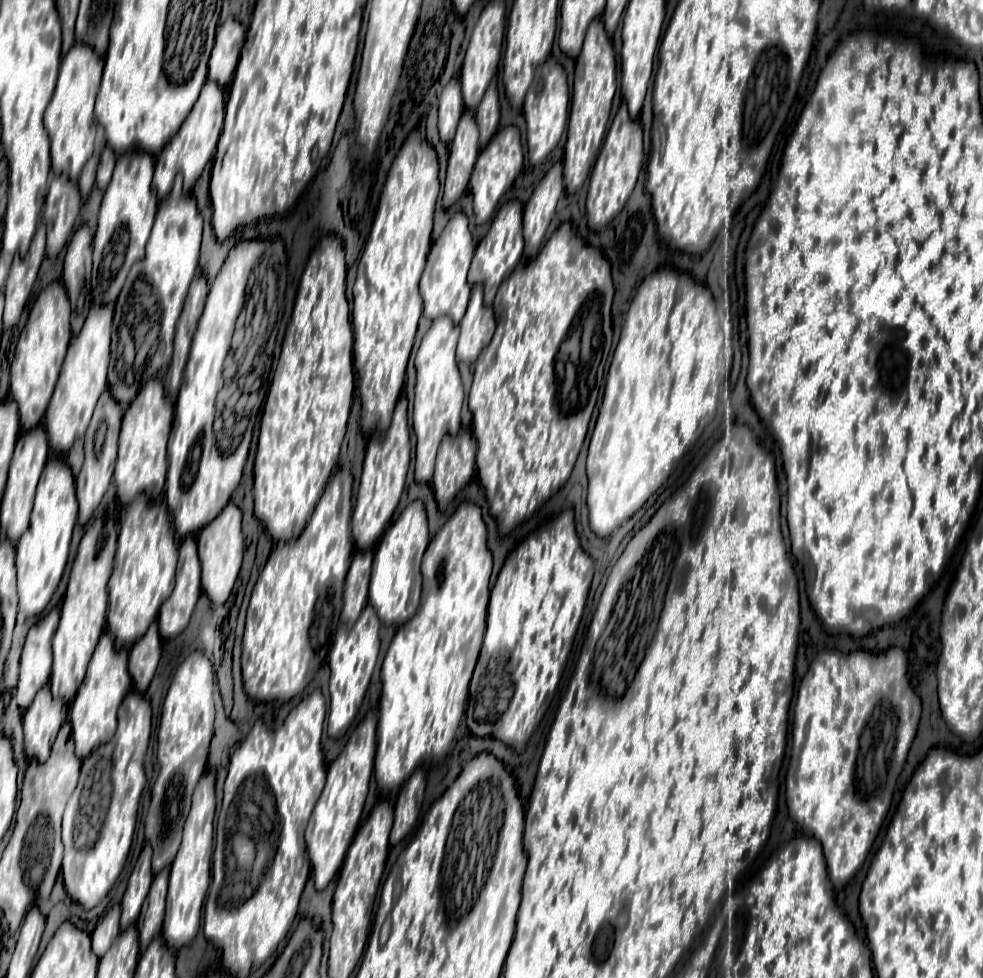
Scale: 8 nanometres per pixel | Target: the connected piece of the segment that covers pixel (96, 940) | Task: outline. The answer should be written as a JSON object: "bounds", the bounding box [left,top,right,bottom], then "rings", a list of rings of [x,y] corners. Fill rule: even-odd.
{"bounds":[92,904,120,956],"rings":[[[110,904],[106,914],[98,920],[94,932],[92,932],[92,950],[96,956],[102,956],[110,944],[114,942],[114,938],[120,932],[120,906],[118,904]]]}

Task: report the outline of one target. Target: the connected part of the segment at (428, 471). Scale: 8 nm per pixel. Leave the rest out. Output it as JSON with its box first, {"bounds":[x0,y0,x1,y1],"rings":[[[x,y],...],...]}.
{"bounds":[414,318,462,482],"rings":[[[436,318],[420,342],[416,354],[416,400],[414,400],[414,434],[416,434],[416,480],[430,482],[434,470],[434,458],[438,444],[444,434],[456,434],[460,428],[460,408],[462,408],[462,382],[456,366],[456,340],[458,326],[450,318]]]}

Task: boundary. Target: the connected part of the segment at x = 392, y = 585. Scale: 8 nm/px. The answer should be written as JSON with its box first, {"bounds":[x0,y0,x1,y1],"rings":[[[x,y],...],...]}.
{"bounds":[368,500,430,626],"rings":[[[414,500],[400,512],[400,516],[388,526],[388,530],[384,530],[380,542],[376,544],[368,604],[376,610],[376,616],[384,624],[400,626],[416,612],[420,600],[420,586],[422,586],[420,562],[428,542],[430,542],[430,534],[428,534],[426,510],[422,500]]]}

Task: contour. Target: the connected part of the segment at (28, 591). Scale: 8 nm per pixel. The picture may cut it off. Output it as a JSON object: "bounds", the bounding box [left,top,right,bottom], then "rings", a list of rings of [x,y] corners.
{"bounds":[16,454,78,616],"rings":[[[50,454],[44,466],[44,474],[40,474],[40,482],[36,488],[30,526],[18,538],[16,544],[16,590],[20,614],[24,616],[40,614],[50,602],[68,560],[68,548],[76,516],[78,502],[74,492],[74,476],[68,468],[68,462],[62,456],[56,458],[56,454]]]}

